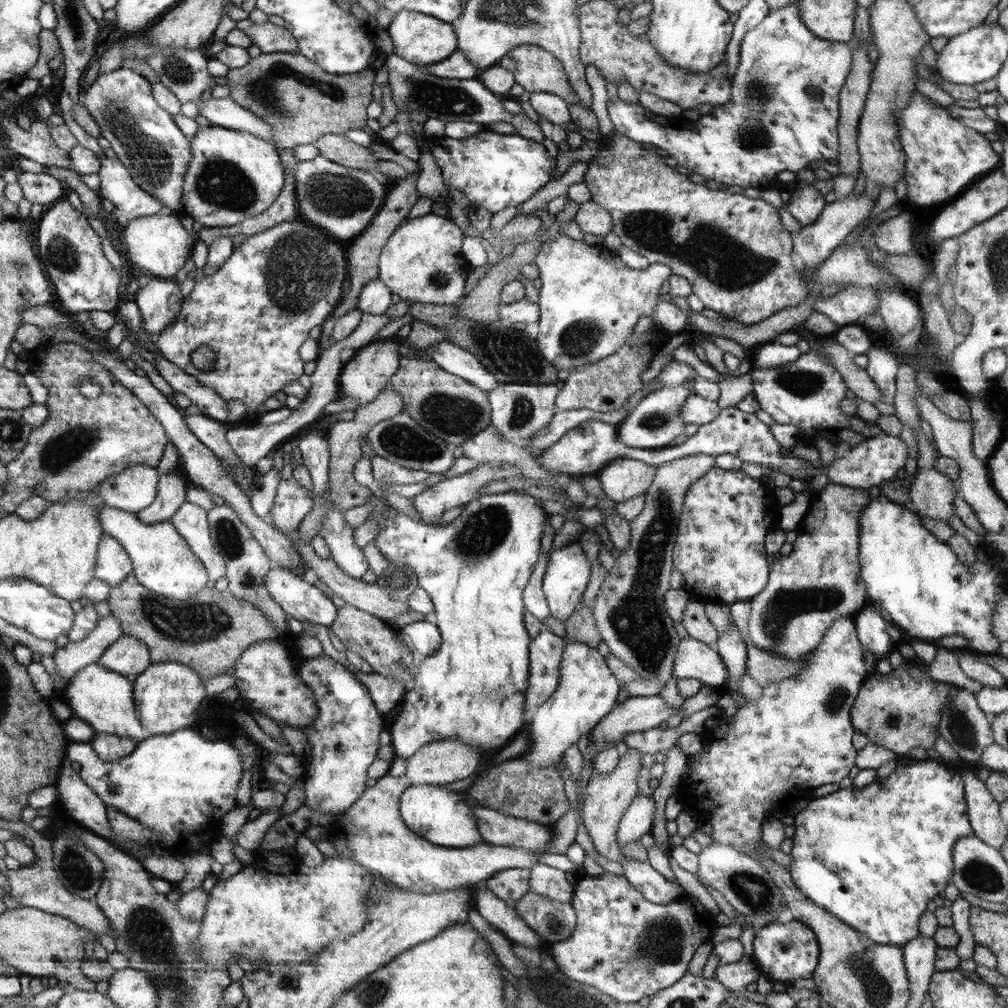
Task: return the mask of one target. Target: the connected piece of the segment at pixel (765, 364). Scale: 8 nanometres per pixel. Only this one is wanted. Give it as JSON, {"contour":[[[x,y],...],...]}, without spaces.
{"contour":[[[774,342],[757,345],[752,351],[751,364],[754,369],[772,368],[798,360],[802,352],[794,346],[784,346]]]}

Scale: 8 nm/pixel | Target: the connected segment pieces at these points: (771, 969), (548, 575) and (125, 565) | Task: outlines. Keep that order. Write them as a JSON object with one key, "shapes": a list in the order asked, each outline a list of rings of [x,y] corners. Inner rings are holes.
{"shapes":[[[[776,921],[768,923],[754,931],[753,956],[757,968],[766,973],[774,981],[787,983],[797,978],[812,978],[814,968],[819,962],[819,940],[814,930],[802,921],[792,921],[779,924]]],[[[576,540],[567,546],[553,550],[543,576],[543,591],[551,616],[565,621],[575,614],[575,610],[582,603],[587,587],[590,586],[591,574],[590,557]]],[[[103,534],[99,544],[98,562],[95,563],[95,578],[112,587],[126,580],[133,570],[133,561],[126,549],[115,537]]]]}

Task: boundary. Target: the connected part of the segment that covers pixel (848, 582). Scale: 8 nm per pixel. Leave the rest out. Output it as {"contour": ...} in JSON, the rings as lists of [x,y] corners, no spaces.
{"contour":[[[830,482],[815,495],[808,514],[798,524],[798,536],[791,544],[791,552],[774,561],[768,586],[754,599],[749,600],[752,609],[748,636],[754,645],[787,659],[802,658],[823,642],[824,635],[836,619],[852,615],[868,603],[867,588],[862,579],[862,565],[859,561],[859,536],[862,533],[863,508],[869,500],[871,497],[867,489]]]}

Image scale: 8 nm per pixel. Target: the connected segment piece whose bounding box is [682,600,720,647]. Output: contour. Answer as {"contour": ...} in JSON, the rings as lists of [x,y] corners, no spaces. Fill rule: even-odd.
{"contour":[[[690,600],[684,611],[682,624],[690,637],[713,647],[719,640],[720,632],[708,620],[705,605],[700,601]]]}

